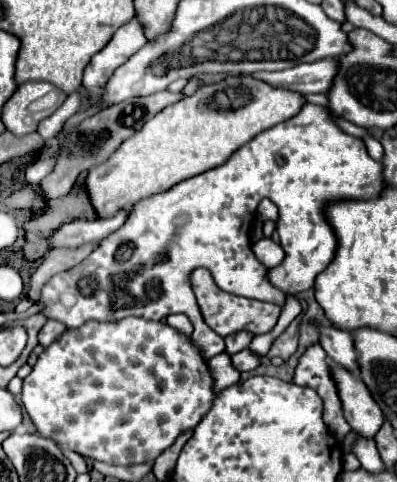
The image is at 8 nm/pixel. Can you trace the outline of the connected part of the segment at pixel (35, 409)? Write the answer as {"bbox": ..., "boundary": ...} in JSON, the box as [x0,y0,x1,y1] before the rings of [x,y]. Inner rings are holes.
{"bbox":[22,318,216,466],"boundary":[[[124,318],[120,322],[110,322],[110,324],[86,322],[80,330],[66,330],[58,338],[58,342],[54,342],[40,354],[36,366],[24,378],[24,390],[22,390],[22,404],[40,436],[48,436],[58,444],[66,444],[70,450],[74,450],[86,458],[108,462],[108,464],[120,464],[120,466],[146,464],[146,462],[152,464],[168,446],[174,444],[178,434],[186,432],[188,428],[196,428],[196,424],[204,416],[204,410],[208,410],[208,404],[212,404],[214,398],[216,398],[216,394],[212,392],[212,376],[210,376],[208,364],[202,358],[200,350],[192,344],[192,340],[188,336],[180,334],[178,330],[170,328],[168,324],[144,322],[144,318]]]}

